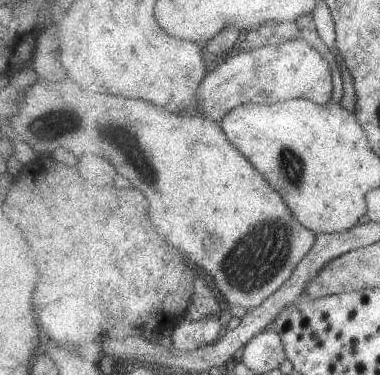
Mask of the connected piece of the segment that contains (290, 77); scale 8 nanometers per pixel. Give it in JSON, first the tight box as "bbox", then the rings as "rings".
{"bbox":[194,37,334,123],"rings":[[[302,37],[274,46],[252,45],[246,52],[236,53],[236,56],[224,60],[207,74],[197,94],[199,113],[194,115],[220,123],[233,108],[248,103],[273,105],[304,97],[326,105],[331,102],[334,92],[331,60],[330,52],[322,45],[320,49],[316,49]]]}

